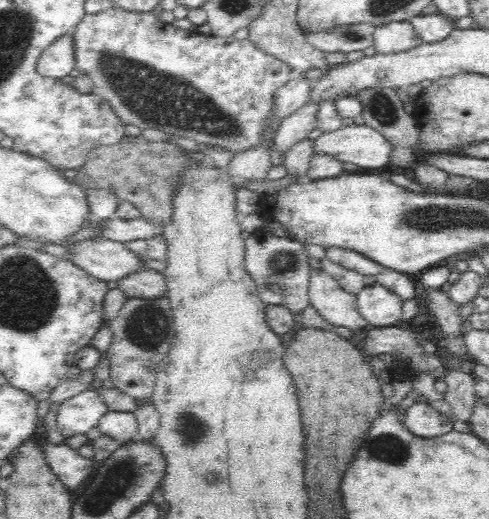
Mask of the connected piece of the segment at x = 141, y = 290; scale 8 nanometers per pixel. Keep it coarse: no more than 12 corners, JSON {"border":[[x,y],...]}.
{"border":[[146,266],[120,278],[128,299],[160,298],[164,275]]}

